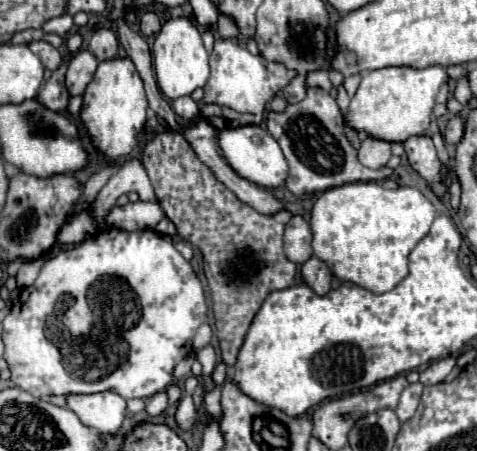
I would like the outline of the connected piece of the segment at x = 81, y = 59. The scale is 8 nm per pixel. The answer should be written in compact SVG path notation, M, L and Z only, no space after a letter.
M80 50L72 56L72 60L68 62L68 70L66 70L66 88L70 96L78 96L86 90L88 82L94 78L96 66L98 66L98 60L88 50Z

